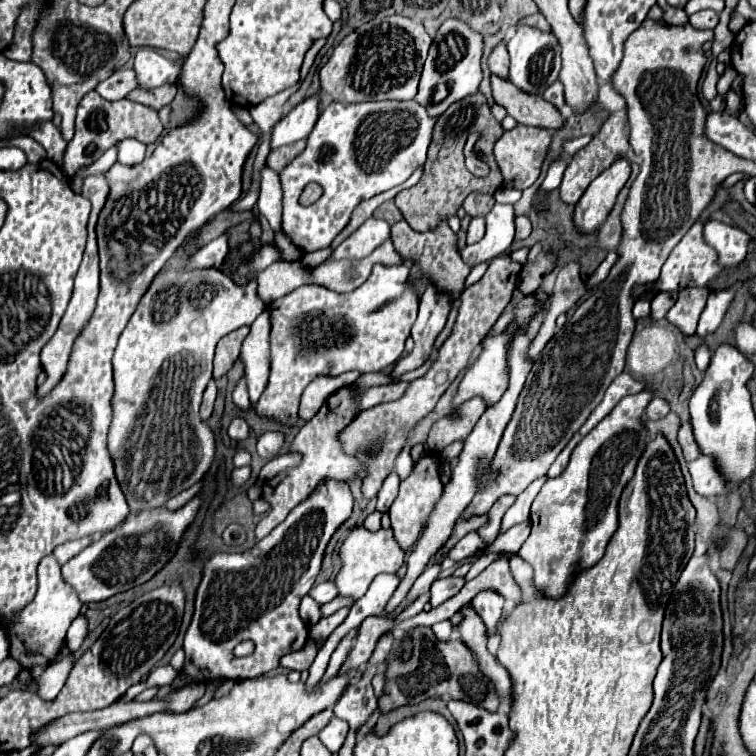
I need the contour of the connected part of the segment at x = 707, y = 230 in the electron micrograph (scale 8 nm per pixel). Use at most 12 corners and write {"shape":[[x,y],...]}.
{"shape":[[708,221],[704,239],[722,267],[738,265],[750,237],[720,221]]}

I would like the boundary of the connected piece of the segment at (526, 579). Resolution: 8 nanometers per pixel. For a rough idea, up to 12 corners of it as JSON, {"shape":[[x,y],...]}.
{"shape":[[520,555],[510,559],[512,577],[520,589],[532,583],[532,567]]}

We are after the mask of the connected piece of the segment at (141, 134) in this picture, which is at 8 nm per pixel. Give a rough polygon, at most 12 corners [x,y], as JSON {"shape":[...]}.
{"shape":[[90,91],[62,171],[72,179],[122,139],[154,143],[154,109]]}

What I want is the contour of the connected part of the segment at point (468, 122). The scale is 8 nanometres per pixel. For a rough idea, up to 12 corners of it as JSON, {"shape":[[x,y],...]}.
{"shape":[[482,93],[438,117],[424,175],[396,195],[414,231],[430,231],[464,199],[502,185],[464,165],[464,143],[504,133]]}

